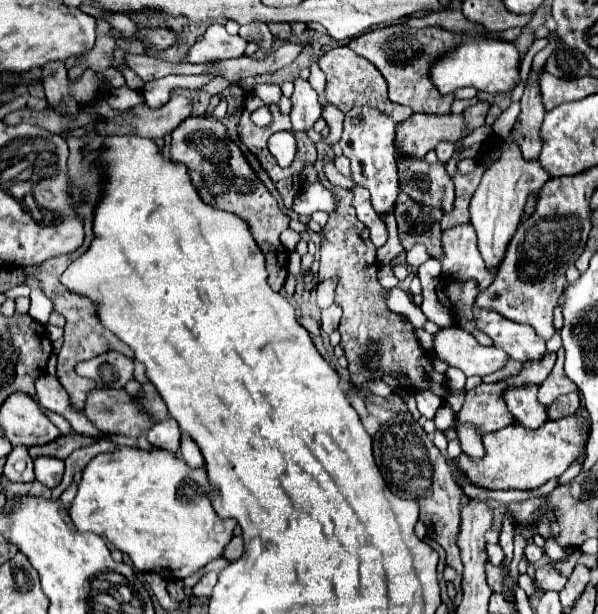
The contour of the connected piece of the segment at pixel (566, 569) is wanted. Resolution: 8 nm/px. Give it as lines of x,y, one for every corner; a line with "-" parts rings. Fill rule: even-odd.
576,549
576,551
566,559
566,561
560,561
558,565
552,565
552,567
554,567
560,575
568,577
568,575
574,571
574,565
578,563
578,559
580,559
580,557
582,557
582,551
580,551
580,549

